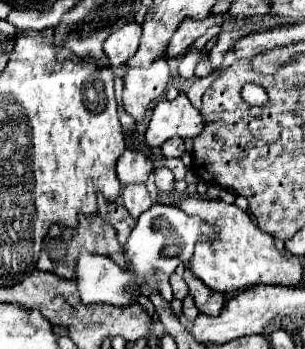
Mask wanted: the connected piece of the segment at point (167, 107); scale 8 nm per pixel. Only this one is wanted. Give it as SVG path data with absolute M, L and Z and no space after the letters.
M187 95L177 99L161 99L153 107L153 115L147 123L145 143L149 147L159 147L171 137L197 137L203 129L201 113L189 103Z

